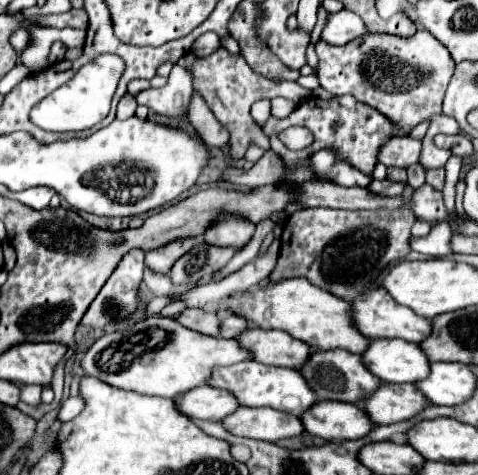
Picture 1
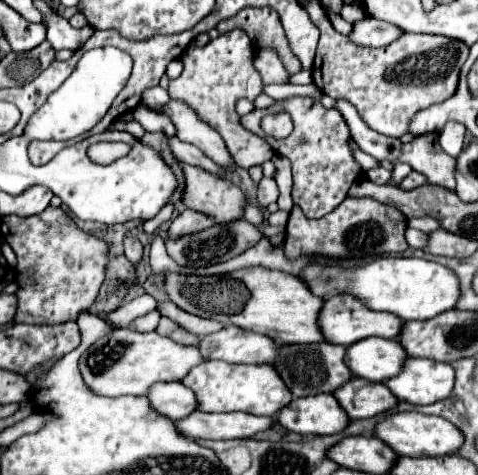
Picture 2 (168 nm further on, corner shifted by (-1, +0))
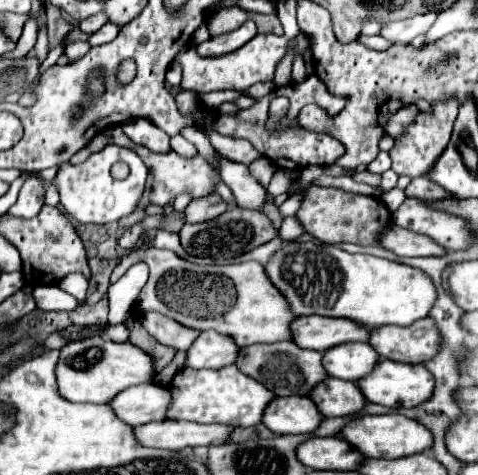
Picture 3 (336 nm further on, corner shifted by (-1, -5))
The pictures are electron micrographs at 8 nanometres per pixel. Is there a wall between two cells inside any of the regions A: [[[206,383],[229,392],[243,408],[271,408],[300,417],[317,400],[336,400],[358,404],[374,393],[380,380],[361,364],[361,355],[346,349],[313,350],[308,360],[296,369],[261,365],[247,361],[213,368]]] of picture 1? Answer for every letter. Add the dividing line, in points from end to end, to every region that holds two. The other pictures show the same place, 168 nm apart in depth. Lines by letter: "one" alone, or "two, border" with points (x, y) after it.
A: two, border (296, 369), (306, 384), (317, 399)

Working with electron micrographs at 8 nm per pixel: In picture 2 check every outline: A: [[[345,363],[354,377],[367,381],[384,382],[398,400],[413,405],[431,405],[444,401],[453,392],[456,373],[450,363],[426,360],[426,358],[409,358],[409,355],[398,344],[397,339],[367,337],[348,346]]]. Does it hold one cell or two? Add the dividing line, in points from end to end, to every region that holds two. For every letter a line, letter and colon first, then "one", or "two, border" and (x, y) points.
A: two, border (408, 358), (394, 376), (383, 381)

